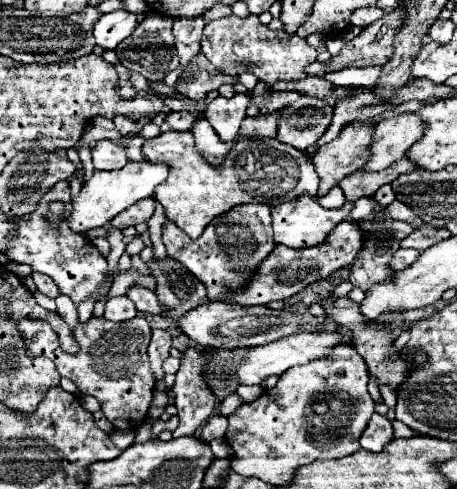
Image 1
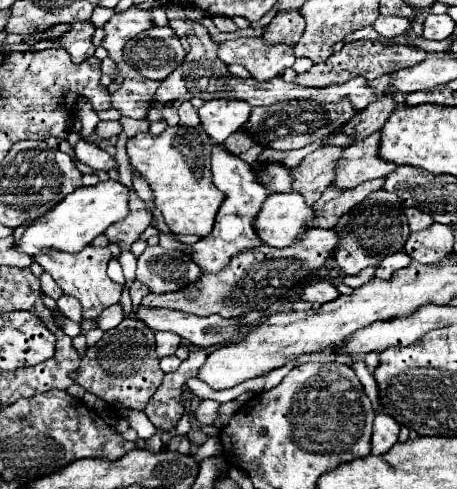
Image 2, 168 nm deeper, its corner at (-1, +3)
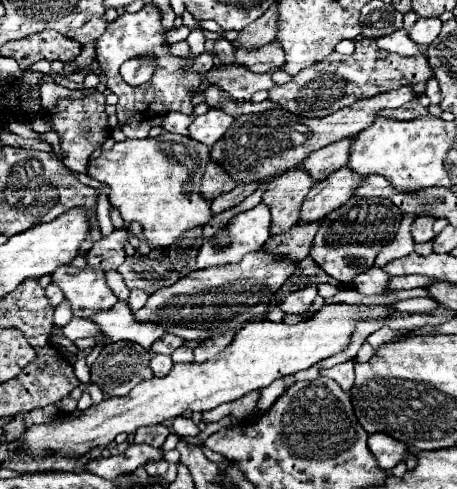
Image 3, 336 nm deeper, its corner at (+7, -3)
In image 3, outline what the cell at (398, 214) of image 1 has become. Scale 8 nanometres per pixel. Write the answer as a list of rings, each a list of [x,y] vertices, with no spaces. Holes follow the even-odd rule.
[[[428,214],[428,216],[418,216],[412,224],[412,236],[414,236],[414,242],[430,242],[434,238],[434,232],[432,232],[432,224],[434,224],[436,216]]]

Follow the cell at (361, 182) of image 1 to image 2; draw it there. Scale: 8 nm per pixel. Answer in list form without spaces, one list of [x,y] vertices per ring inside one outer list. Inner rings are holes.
[[[384,178],[362,182],[360,186],[352,190],[340,190],[334,186],[328,186],[320,200],[312,206],[316,210],[316,226],[318,228],[332,228],[340,220],[342,214],[352,210],[352,206],[360,204],[370,192],[376,192],[384,186]]]

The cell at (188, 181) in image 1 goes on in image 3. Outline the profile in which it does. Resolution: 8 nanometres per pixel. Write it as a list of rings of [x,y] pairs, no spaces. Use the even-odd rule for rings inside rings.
[[[164,132],[158,138],[116,142],[98,160],[88,164],[86,174],[110,188],[110,206],[120,212],[124,222],[138,222],[150,244],[168,248],[186,230],[206,226],[212,218],[210,202],[200,196],[200,180],[208,164],[208,152],[208,146],[188,136]]]

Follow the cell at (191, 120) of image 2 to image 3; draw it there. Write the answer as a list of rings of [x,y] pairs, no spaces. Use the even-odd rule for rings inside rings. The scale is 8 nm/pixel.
[[[168,112],[164,118],[162,118],[162,128],[168,130],[168,132],[178,132],[178,134],[184,134],[188,136],[188,126],[192,124],[192,116],[186,116],[186,114],[180,114],[180,112]]]

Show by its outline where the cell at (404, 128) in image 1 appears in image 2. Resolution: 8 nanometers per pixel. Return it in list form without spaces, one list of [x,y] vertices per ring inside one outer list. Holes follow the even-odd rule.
[[[374,132],[364,140],[356,140],[352,146],[344,148],[344,158],[340,158],[340,166],[336,168],[334,186],[342,190],[354,188],[360,182],[388,176],[392,170],[396,170],[396,164],[382,160],[378,156],[378,150],[380,132]]]

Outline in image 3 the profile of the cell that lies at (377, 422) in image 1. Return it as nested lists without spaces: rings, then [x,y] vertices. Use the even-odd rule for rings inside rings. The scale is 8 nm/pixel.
[[[372,434],[368,438],[368,446],[370,446],[372,454],[376,456],[380,468],[384,468],[384,470],[392,470],[396,464],[406,462],[406,458],[412,452],[406,444],[392,440],[390,436],[380,436],[380,434]]]

